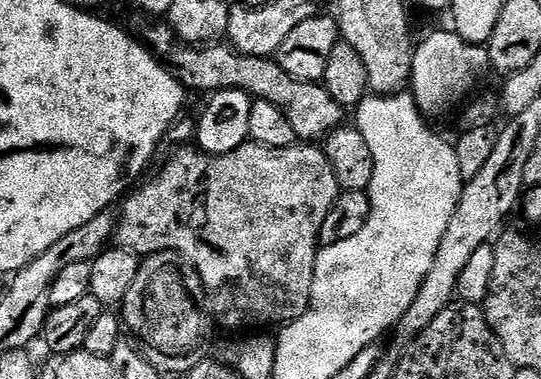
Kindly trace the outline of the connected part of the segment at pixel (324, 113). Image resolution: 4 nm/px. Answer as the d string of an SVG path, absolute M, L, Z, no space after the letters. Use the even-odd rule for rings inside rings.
M167 23L144 24L138 33L145 48L170 69L173 79L184 85L185 89L196 92L215 94L226 90L242 90L253 101L270 102L270 106L278 106L290 126L294 126L294 134L301 141L323 141L341 127L346 110L324 89L323 83L307 84L298 82L282 70L275 59L266 56L243 56L231 47L220 46L187 46L172 31Z

